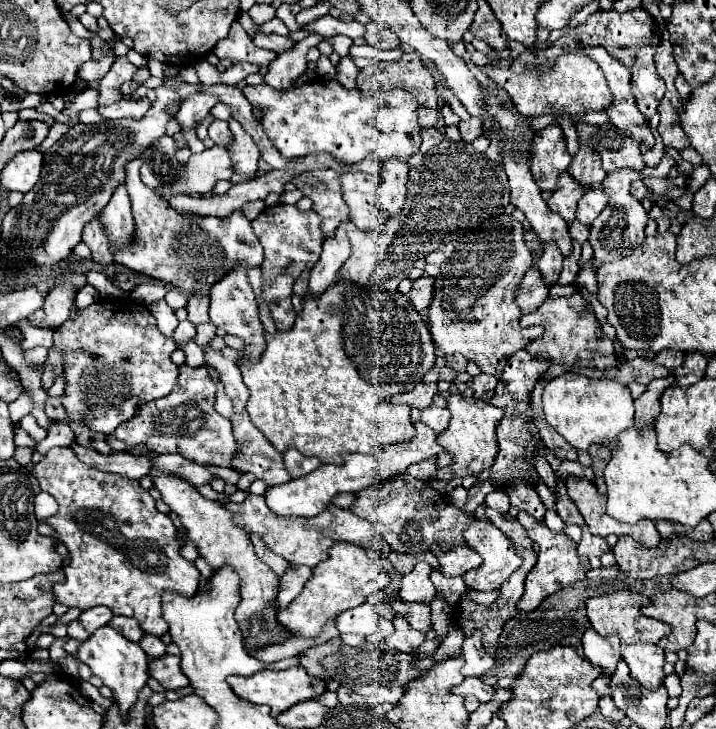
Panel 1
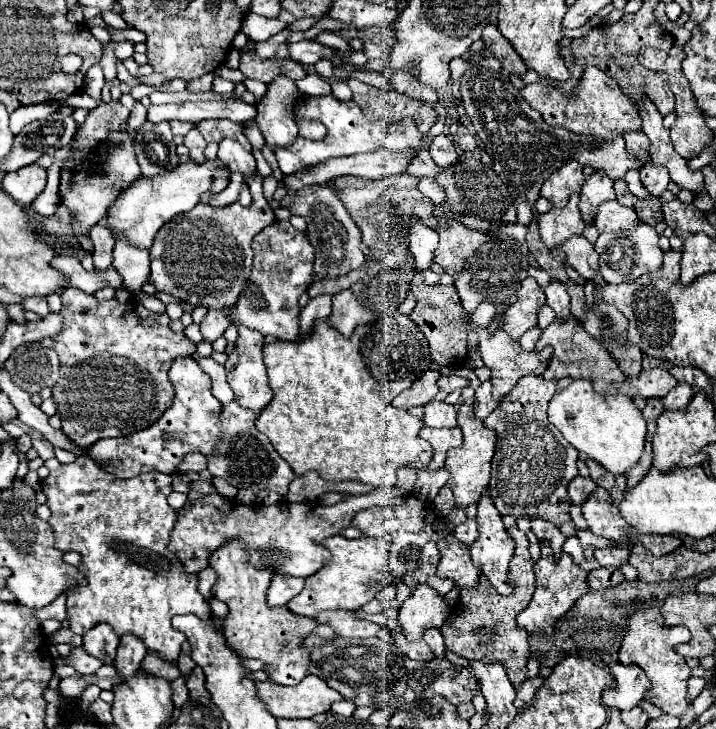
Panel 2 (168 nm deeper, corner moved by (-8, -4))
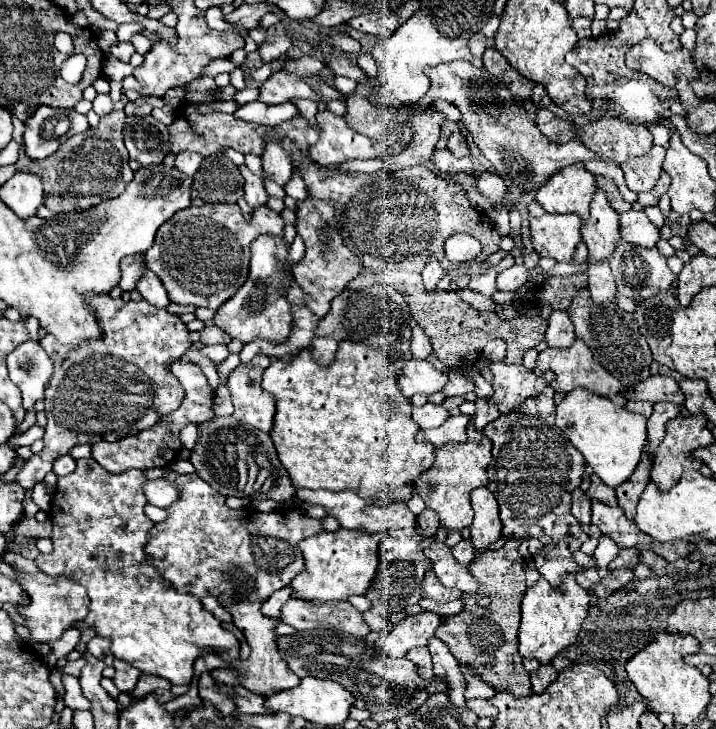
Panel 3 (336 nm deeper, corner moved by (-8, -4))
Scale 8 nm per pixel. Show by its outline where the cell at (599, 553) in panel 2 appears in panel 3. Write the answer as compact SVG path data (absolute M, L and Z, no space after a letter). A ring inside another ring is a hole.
M619 550L617 558L609 564L609 570L615 570L615 568L629 568L633 570L635 566L639 564L639 550Z

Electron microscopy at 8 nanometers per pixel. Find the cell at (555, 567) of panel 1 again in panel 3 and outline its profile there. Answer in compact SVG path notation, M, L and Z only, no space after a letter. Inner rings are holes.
M565 576L563 592L555 592L547 584L547 580L539 578L539 582L525 592L523 602L521 602L521 626L519 626L519 654L521 654L521 658L533 658L533 660L539 660L539 664L549 664L561 650L575 644L575 640L581 632L581 624L583 624L587 610L589 610L589 600L591 600L591 594L585 592L575 582L575 576Z

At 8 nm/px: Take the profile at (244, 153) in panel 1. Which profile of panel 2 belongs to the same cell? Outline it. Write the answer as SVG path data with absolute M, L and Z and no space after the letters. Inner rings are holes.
M259 172L245 174L249 188L255 188L255 202L249 208L229 204L225 208L199 202L191 212L169 220L155 236L151 246L151 276L149 282L173 298L187 304L225 310L233 306L247 286L253 266L253 238L275 220L269 202L263 196L263 176Z

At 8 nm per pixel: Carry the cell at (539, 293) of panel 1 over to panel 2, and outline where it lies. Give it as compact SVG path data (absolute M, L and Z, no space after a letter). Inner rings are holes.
M527 276L521 286L517 288L517 300L509 310L505 312L505 330L513 336L519 338L527 330L537 326L537 314L545 304L545 294L543 288L537 284L535 278Z

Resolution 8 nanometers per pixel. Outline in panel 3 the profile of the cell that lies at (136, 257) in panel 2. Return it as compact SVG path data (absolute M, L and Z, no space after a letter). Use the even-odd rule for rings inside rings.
M147 270L147 272L143 274L143 278L141 278L139 284L137 284L137 290L141 292L143 300L147 300L149 304L153 304L153 306L157 306L157 308L167 308L167 306L171 304L171 300L169 300L169 296L167 296L167 292L165 292L161 280L159 280L151 270Z

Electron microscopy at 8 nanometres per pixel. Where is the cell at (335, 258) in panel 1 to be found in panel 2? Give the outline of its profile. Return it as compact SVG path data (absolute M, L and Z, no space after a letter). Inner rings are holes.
M321 294L309 300L309 304L301 310L301 334L311 332L313 328L313 320L323 320L331 314L331 294Z

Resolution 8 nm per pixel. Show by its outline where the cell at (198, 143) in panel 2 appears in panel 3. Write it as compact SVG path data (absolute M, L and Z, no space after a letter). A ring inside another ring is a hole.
M181 152L181 154L177 154L177 158L175 158L175 168L179 168L183 174L187 174L187 176L193 176L197 170L199 170L199 166L201 166L201 156L199 154L195 154L195 152Z

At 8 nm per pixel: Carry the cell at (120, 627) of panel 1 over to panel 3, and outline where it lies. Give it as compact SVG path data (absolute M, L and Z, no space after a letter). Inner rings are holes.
M115 660L113 664L115 668L115 674L113 674L113 684L119 688L119 692L125 692L125 694L131 694L141 672L137 668L133 668L131 664L125 664L123 660Z

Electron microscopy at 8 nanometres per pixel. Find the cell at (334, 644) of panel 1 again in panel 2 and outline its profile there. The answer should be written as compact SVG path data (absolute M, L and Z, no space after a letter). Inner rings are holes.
M231 538L227 544L219 546L209 556L209 564L219 576L217 584L213 586L213 596L229 606L223 628L227 644L231 644L231 648L243 658L263 660L265 672L273 682L283 686L299 684L309 672L311 650L327 642L325 638L313 634L317 622L291 614L287 606L271 608L267 604L267 588L271 586L273 574L265 568L253 568L249 562L249 548L243 540Z

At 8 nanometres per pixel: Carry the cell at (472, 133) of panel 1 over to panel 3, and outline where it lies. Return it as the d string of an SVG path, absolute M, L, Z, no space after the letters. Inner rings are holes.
M455 132L449 136L447 140L447 150L451 150L453 156L469 156L469 148L467 148L467 142L465 142L465 136L461 132Z

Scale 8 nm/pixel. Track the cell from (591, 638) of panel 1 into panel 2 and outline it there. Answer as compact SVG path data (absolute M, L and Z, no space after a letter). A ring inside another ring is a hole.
M611 662L609 670L615 678L615 688L605 688L603 704L617 710L631 710L645 696L649 680L637 664Z

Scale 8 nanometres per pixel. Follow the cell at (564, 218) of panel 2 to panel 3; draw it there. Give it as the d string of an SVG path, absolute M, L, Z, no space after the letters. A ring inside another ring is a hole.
M545 214L531 218L531 242L539 256L549 256L557 262L573 262L575 248L581 242L581 218L577 214Z

